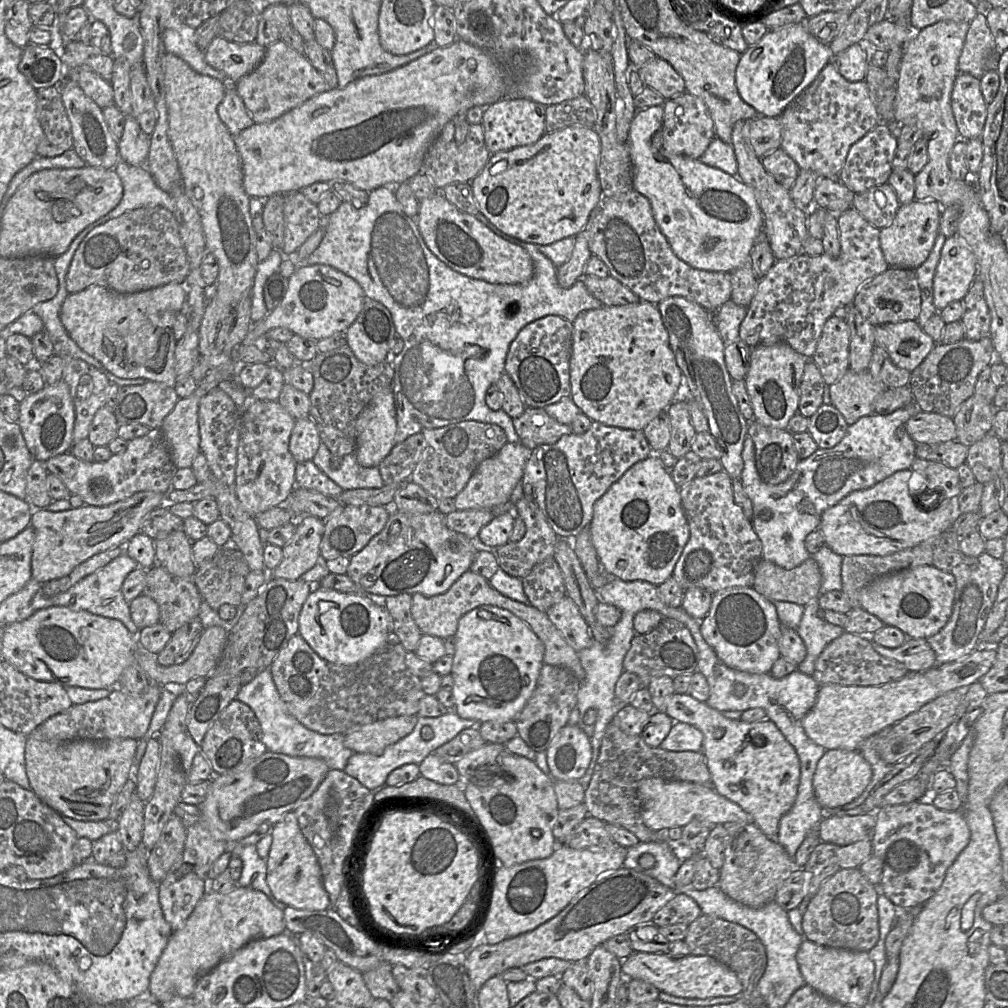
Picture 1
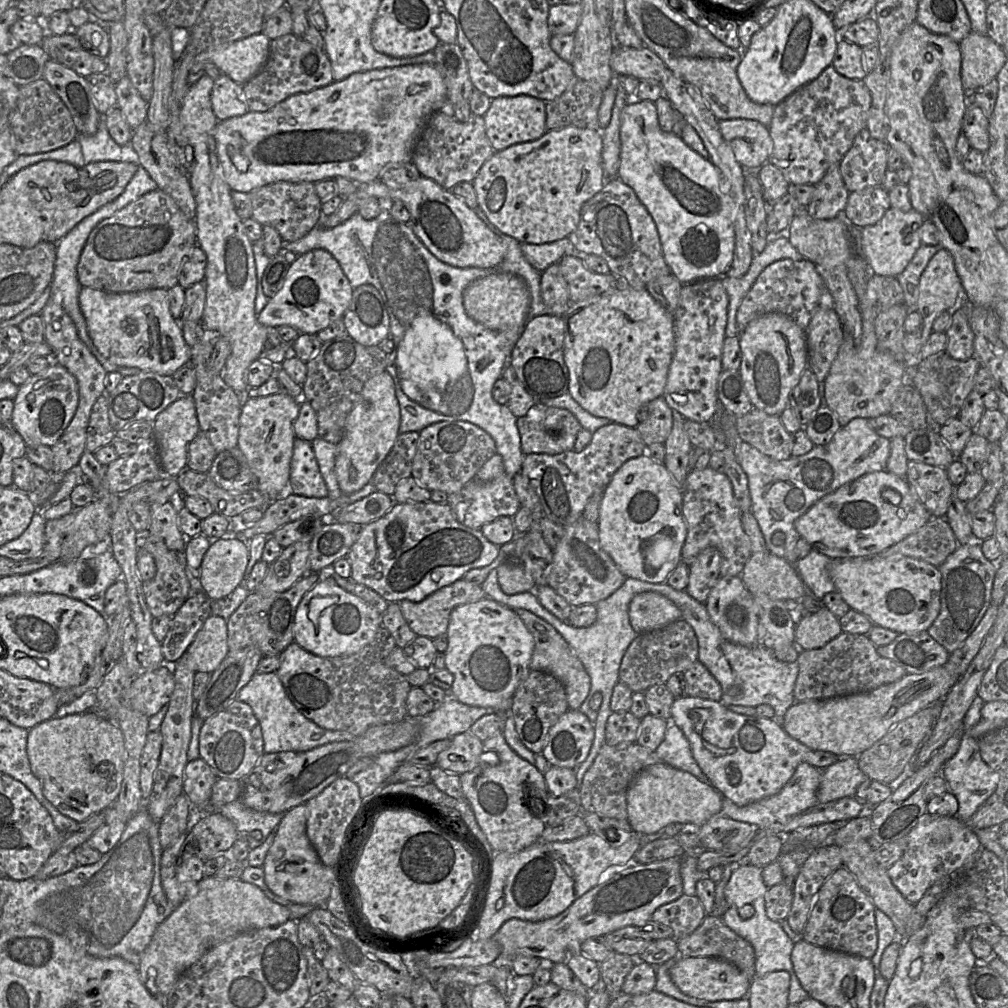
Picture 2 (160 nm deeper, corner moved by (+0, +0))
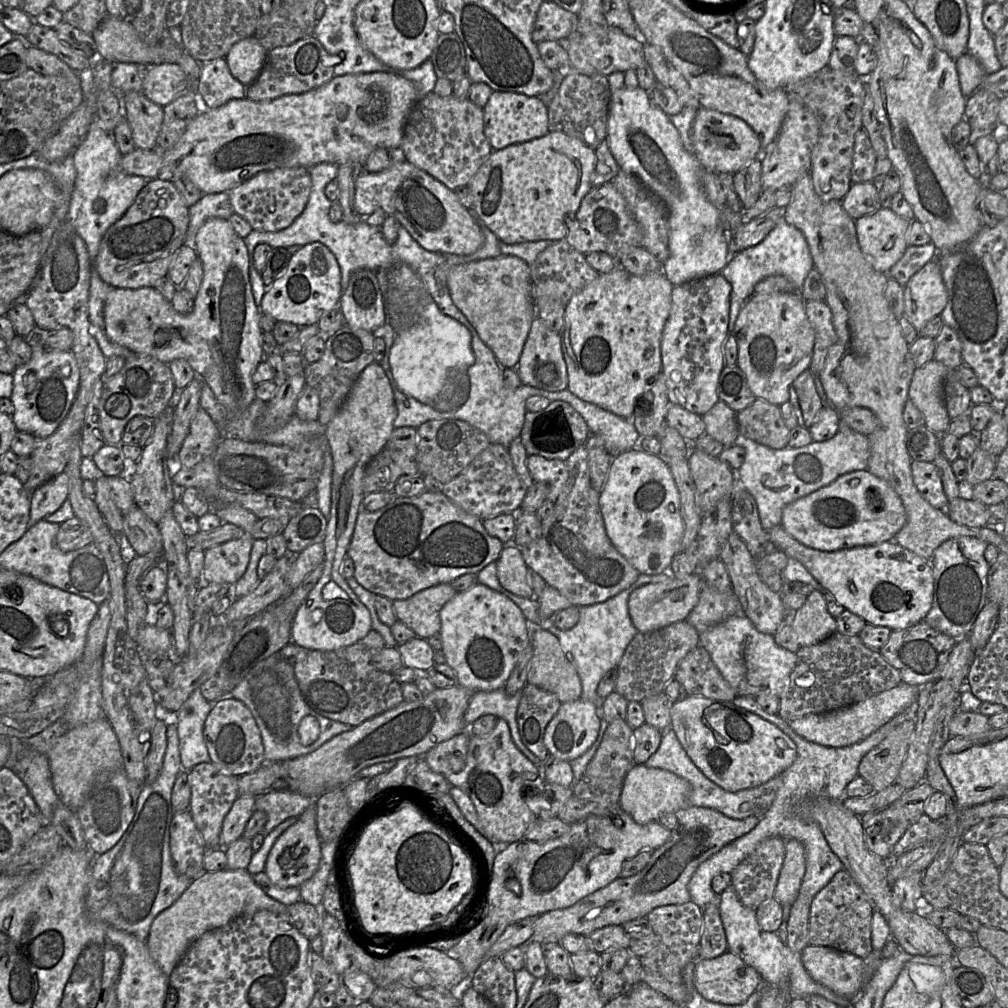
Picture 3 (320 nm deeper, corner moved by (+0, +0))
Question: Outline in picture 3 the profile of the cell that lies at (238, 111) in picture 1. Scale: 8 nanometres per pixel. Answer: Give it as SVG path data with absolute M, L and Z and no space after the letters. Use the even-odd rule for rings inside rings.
M225 58L201 64L196 82L198 100L205 109L216 109L234 99L246 97L247 86L231 74Z

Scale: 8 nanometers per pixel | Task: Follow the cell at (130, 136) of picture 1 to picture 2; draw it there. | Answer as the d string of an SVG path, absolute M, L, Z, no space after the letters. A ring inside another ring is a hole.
M127 75L115 84L115 92L117 107L132 130L147 122L149 103L141 97Z

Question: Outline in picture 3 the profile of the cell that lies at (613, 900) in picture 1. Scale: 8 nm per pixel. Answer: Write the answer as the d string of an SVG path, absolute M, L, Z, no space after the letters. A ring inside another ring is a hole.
M693 805L675 814L678 824L671 831L670 838L653 851L649 862L640 872L626 878L618 877L571 907L538 916L534 922L531 940L542 946L560 943L560 940L570 933L588 936L605 926L622 926L628 921L646 917L657 907L689 902L691 897L688 883L699 865L723 847L749 833L759 823L759 819L754 816L734 820L714 809Z

